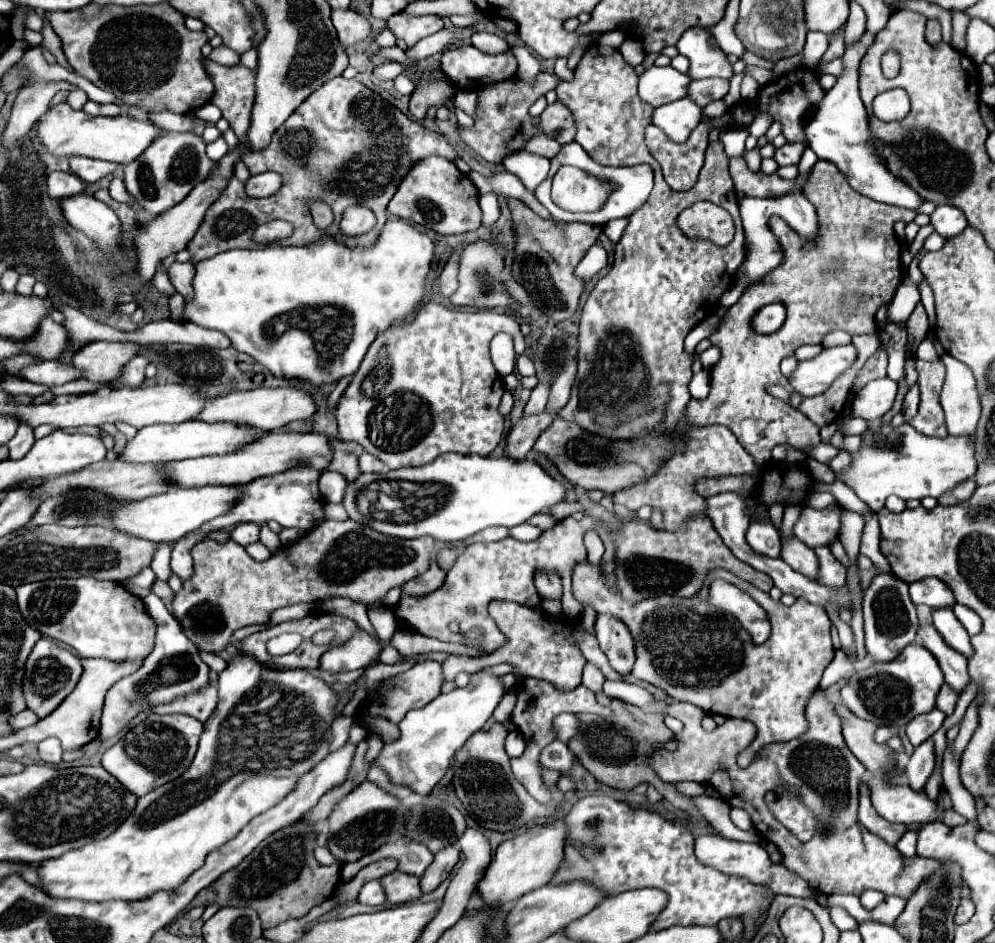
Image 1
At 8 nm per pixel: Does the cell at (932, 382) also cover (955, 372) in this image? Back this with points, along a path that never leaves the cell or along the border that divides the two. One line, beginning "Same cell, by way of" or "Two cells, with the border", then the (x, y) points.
Two cells, with the border (941, 360), (944, 362), (945, 365), (945, 381), (940, 395), (940, 403), (942, 404), (942, 409), (945, 413), (945, 422), (948, 436)

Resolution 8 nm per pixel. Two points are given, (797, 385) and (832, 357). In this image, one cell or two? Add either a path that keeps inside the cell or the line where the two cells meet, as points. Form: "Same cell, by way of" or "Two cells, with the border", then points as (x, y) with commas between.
Same cell, by way of (817, 376)

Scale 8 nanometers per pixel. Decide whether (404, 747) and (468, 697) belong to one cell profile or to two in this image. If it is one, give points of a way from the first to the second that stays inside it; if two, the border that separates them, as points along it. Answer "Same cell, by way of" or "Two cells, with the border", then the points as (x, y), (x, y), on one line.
Same cell, by way of (435, 723)

